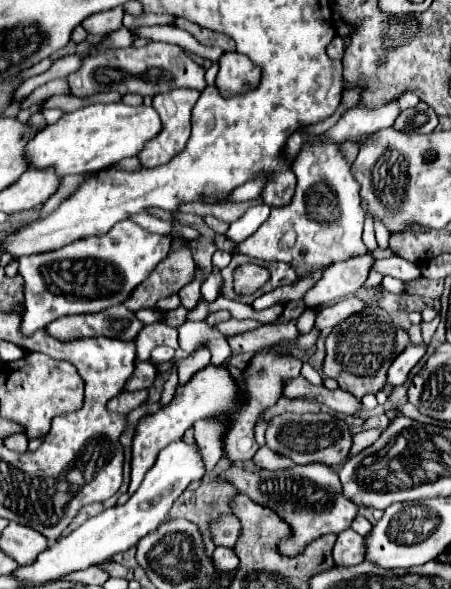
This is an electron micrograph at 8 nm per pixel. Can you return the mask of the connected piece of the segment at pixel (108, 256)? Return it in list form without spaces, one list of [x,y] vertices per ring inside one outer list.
[[[124,220],[118,222],[106,236],[86,236],[86,240],[74,240],[66,248],[54,252],[42,252],[34,256],[18,258],[18,274],[24,278],[26,294],[26,314],[22,318],[22,336],[32,336],[36,330],[44,328],[48,322],[68,316],[68,314],[90,314],[100,312],[108,306],[122,304],[130,292],[154,270],[154,266],[166,258],[170,250],[170,236],[160,236],[142,230],[140,226]]]

